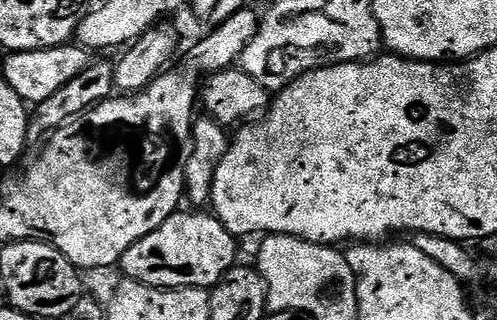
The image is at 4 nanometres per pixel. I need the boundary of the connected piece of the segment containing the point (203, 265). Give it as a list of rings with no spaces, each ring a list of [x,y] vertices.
[[[176,212],[149,236],[137,240],[123,254],[121,269],[132,282],[159,286],[162,290],[180,290],[188,286],[207,290],[215,286],[236,265],[236,235],[230,234],[211,212]]]

